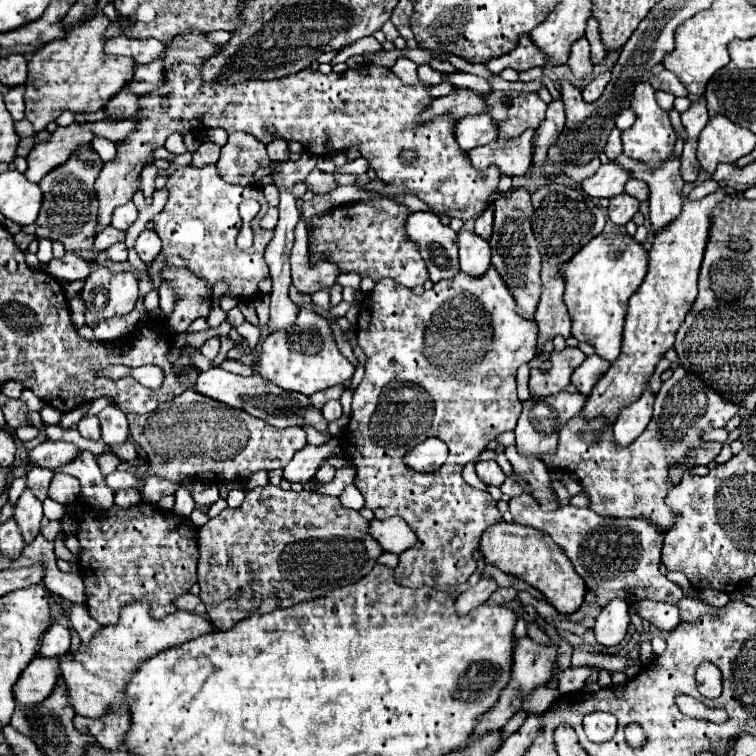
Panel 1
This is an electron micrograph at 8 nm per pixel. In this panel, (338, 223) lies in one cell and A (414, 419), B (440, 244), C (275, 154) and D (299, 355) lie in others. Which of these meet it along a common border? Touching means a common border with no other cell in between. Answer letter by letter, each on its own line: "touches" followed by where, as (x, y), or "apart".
A: touches (396, 281)
B: touches (417, 246)
C: apart
D: apart

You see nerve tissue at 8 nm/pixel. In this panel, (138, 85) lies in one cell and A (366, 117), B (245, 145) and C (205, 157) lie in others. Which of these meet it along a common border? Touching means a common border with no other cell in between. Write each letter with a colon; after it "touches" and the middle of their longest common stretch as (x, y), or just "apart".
A: touches (162, 79)
B: apart
C: apart

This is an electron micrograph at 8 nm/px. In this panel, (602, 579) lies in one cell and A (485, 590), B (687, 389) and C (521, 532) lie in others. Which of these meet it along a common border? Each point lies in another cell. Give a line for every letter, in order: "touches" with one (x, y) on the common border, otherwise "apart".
A: apart
B: touches (628, 517)
C: touches (558, 547)

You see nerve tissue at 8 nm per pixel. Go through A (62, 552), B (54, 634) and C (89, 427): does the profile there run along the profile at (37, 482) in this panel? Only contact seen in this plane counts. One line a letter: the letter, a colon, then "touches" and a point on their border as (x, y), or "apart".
A: apart
B: apart
C: apart

